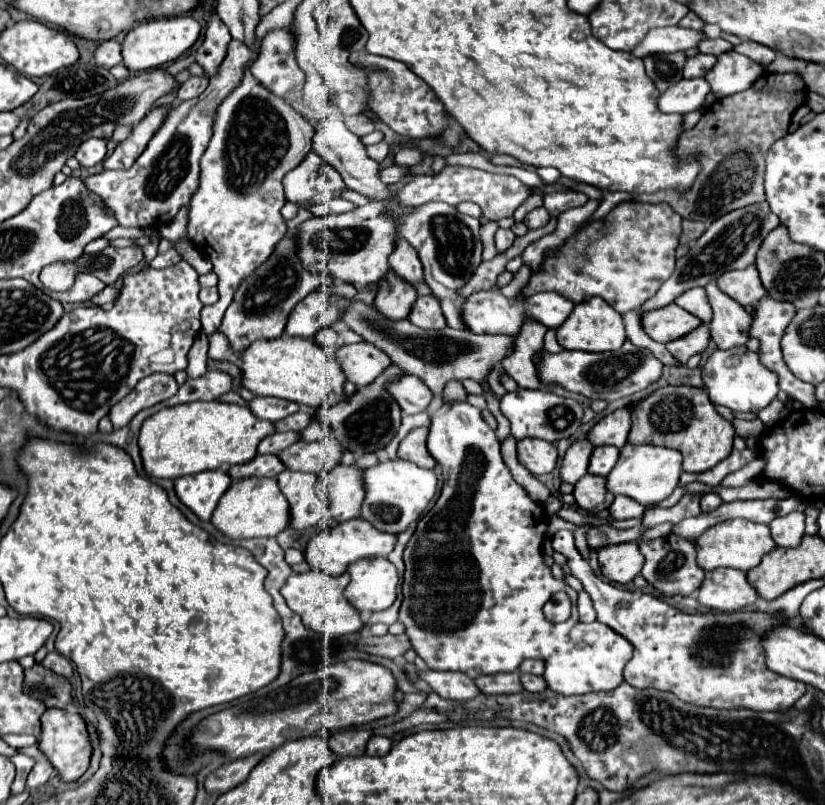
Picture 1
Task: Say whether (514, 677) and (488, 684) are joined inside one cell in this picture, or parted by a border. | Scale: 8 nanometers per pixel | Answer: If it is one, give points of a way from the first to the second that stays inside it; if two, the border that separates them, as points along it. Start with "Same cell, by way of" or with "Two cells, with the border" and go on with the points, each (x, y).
Same cell, by way of (492, 687)

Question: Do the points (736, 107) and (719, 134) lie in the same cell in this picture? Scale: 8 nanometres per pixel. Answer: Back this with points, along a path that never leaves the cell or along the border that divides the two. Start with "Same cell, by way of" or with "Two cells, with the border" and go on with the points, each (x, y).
Same cell, by way of (735, 126)

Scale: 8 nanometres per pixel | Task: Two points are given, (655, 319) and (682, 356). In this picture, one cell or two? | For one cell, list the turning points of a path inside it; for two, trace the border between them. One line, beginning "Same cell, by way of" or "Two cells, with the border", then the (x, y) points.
Two cells, with the border (666, 345), (668, 342), (677, 340), (688, 334), (688, 332), (692, 332), (692, 330), (695, 330), (703, 323)

